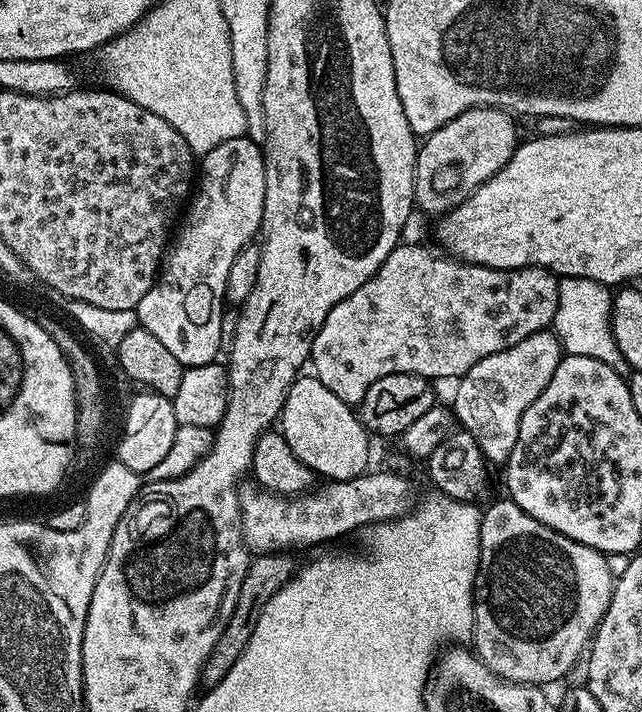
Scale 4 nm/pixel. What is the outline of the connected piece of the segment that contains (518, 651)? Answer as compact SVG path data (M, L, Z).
M510 498L496 500L487 509L483 509L480 518L480 565L476 571L476 584L472 587L472 599L476 605L474 610L474 626L472 634L474 637L475 655L489 668L497 678L514 684L531 684L533 686L549 686L555 680L560 680L576 664L576 659L585 655L590 641L595 633L600 619L606 614L610 606L610 598L614 587L614 572L608 569L605 553L595 552L590 546L582 542L574 542L574 538L566 538L560 532L555 532L550 526L530 518L526 510L522 510Z

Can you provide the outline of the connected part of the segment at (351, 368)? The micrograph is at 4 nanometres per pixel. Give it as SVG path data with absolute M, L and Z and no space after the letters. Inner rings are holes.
M407 242L397 244L396 249L386 258L386 262L382 262L382 266L365 284L358 286L354 294L342 298L342 302L338 302L338 306L334 306L330 314L326 314L326 322L322 322L312 343L310 368L322 382L322 386L330 390L330 394L338 394L338 398L342 398L342 402L346 402L349 406L358 406L366 390L370 390L370 386L374 386L378 378L386 378L386 374L413 372L415 376L431 378L433 381L444 380L447 376L459 378L466 375L470 366L482 362L482 358L490 358L490 354L498 354L498 350L506 350L522 342L522 338L530 338L530 334L543 332L553 327L559 302L559 279L555 272L547 268L487 268L481 264L465 264L463 260L436 252L431 252L430 249L423 248L420 244L407 244Z

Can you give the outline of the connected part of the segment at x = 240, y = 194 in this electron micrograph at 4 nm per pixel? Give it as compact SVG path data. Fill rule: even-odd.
M247 135L203 153L198 172L198 187L182 216L184 225L175 229L156 282L135 309L139 327L150 330L185 366L211 364L221 355L226 274L240 251L257 239L266 194L264 154Z

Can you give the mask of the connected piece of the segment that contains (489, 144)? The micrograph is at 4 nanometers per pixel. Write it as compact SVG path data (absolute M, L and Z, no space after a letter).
M471 108L423 137L416 154L415 207L440 218L473 196L516 153L522 140L516 123L517 117L503 108Z

